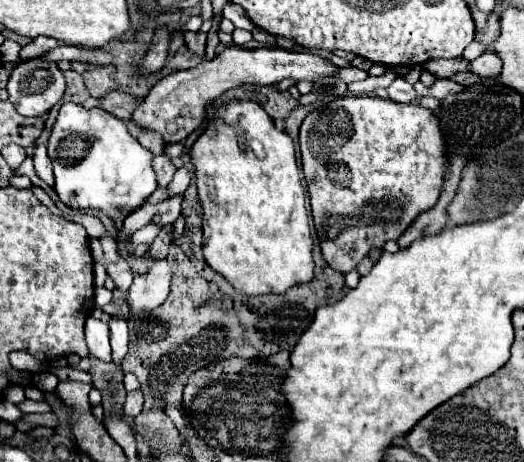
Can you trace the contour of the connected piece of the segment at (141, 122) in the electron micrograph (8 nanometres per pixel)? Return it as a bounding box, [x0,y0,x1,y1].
[133,46,337,144]

